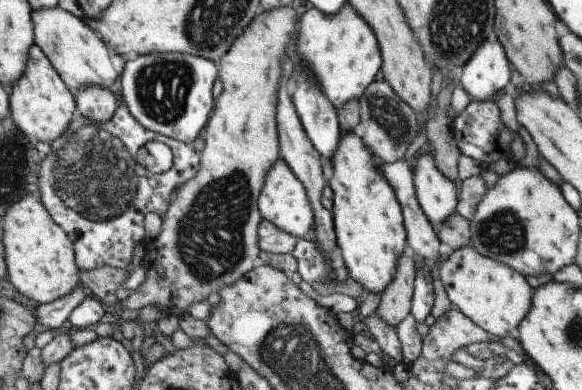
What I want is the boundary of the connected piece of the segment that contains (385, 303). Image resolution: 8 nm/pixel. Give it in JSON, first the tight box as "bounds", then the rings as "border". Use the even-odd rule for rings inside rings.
{"bounds":[375,254,416,328],"border":[[[402,254],[398,258],[398,266],[392,282],[381,294],[380,303],[375,312],[378,318],[382,318],[392,328],[397,328],[411,312],[416,271],[415,258]]]}

